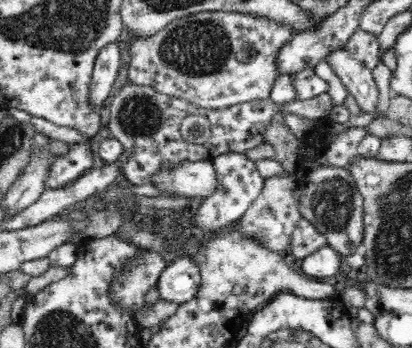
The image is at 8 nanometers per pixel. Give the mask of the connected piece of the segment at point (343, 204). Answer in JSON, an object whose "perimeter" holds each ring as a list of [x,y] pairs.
{"perimeter":[[[329,116],[316,122],[314,130],[303,140],[303,156],[298,161],[293,175],[299,182],[302,192],[299,200],[299,210],[302,216],[315,224],[321,235],[327,239],[328,246],[333,247],[341,256],[345,257],[351,256],[355,252],[355,248],[362,243],[364,202],[349,169],[321,163],[321,155],[329,136],[329,131],[326,129],[327,117]]]}

